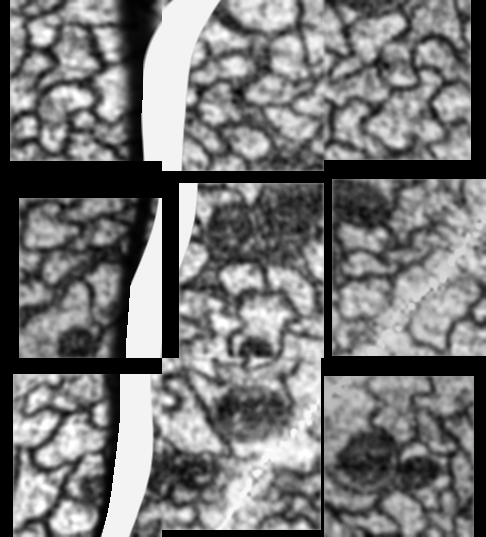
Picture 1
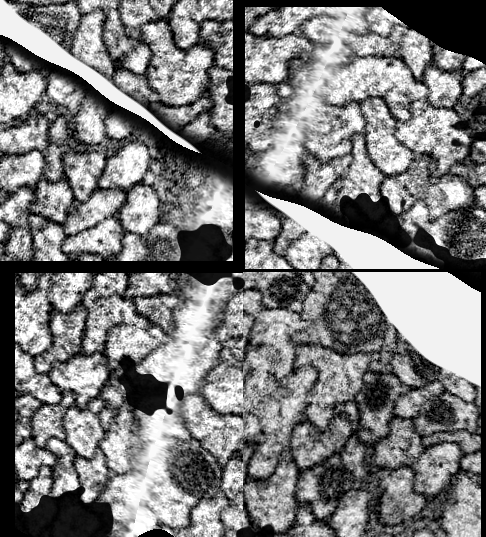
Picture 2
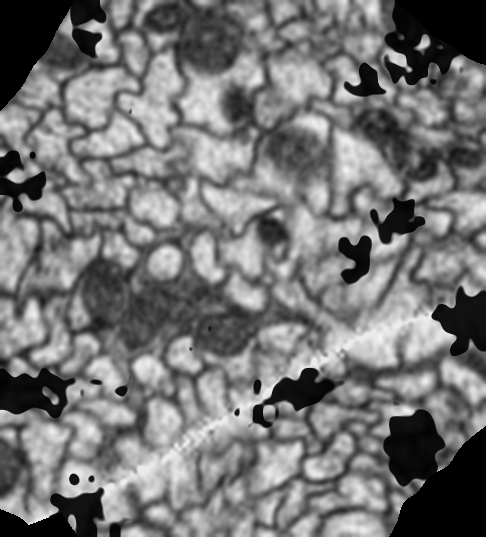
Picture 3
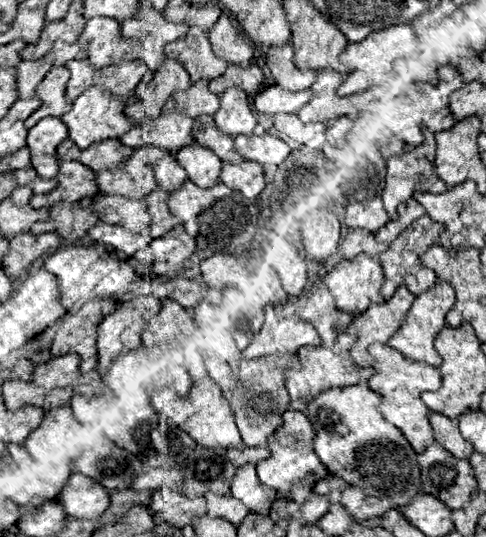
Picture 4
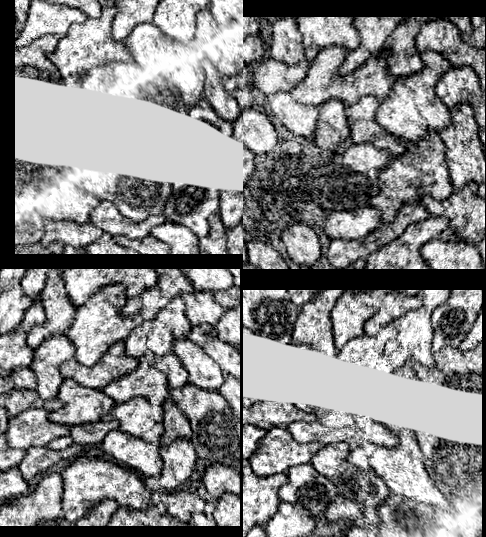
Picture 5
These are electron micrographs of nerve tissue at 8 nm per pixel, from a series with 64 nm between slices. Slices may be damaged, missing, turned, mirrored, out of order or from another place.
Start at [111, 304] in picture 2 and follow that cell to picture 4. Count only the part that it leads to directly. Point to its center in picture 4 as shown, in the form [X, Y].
[135, 182]

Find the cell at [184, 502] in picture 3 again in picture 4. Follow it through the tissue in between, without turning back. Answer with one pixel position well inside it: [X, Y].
[194, 51]

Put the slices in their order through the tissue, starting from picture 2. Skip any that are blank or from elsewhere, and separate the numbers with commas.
2, 5, 1, 3, 4

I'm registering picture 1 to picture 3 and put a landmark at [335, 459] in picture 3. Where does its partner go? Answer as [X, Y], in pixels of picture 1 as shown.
[52, 120]

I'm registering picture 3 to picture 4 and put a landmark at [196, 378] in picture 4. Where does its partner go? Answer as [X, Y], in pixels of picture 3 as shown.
[347, 195]

